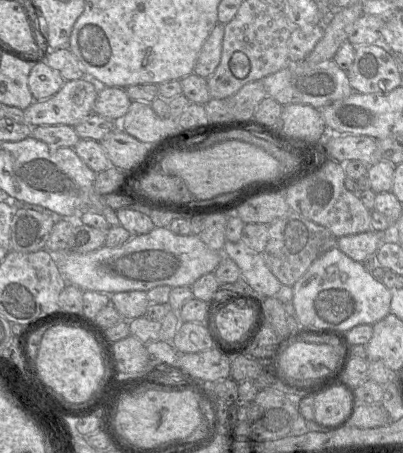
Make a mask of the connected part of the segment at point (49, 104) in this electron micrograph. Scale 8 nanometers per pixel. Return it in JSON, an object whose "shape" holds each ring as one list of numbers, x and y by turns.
{"shape":[[84,77,65,81,61,89,46,100,35,100,24,110,25,123,31,127,45,125,69,125,75,127,93,114,94,105,100,88,106,87,98,80]]}

